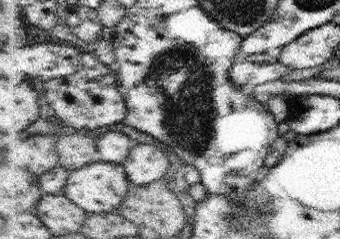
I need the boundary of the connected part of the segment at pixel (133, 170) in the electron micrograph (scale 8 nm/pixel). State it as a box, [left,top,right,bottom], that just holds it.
[124,143,172,185]

